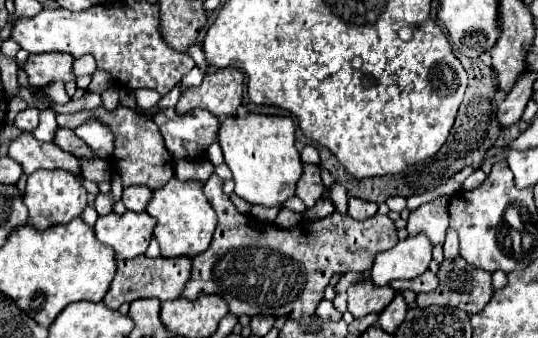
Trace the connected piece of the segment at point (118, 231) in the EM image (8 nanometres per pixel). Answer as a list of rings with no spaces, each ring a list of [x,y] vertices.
[[[125,212],[99,216],[95,222],[95,236],[101,244],[111,246],[117,258],[135,258],[145,254],[155,220],[147,212]]]

